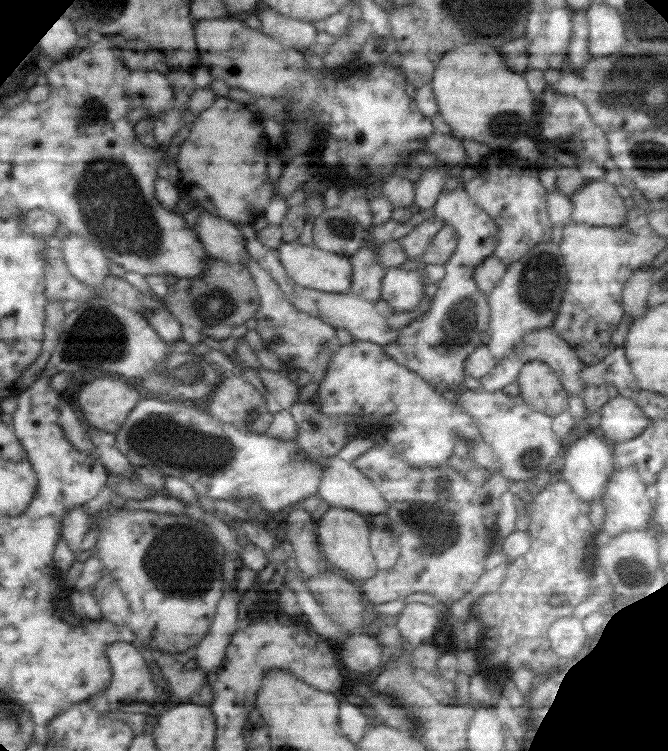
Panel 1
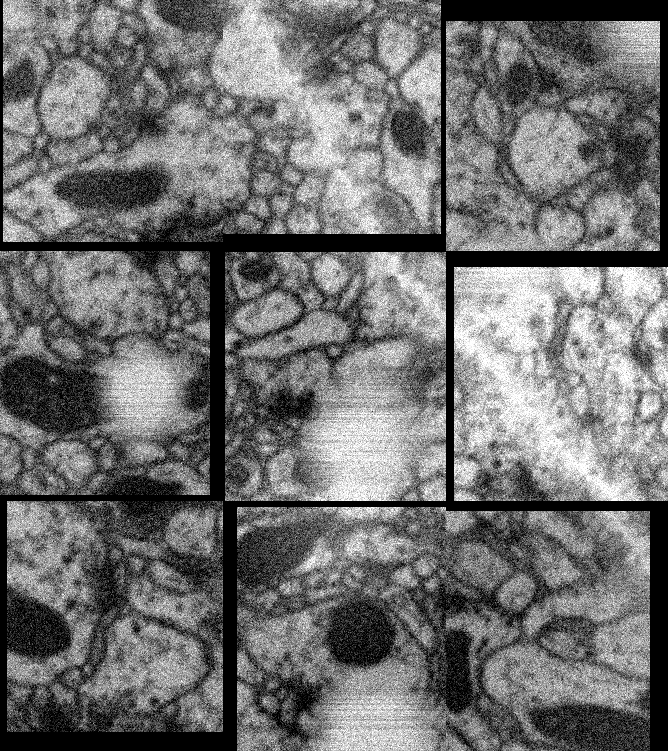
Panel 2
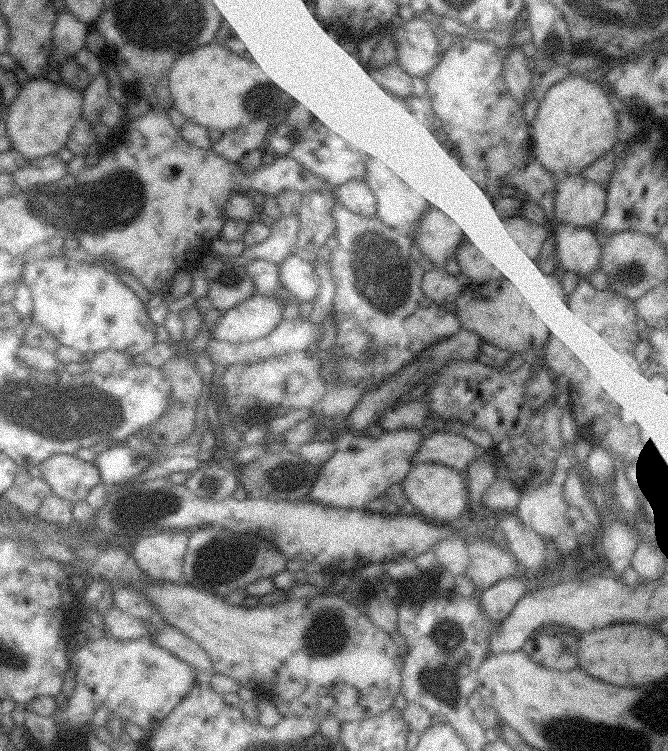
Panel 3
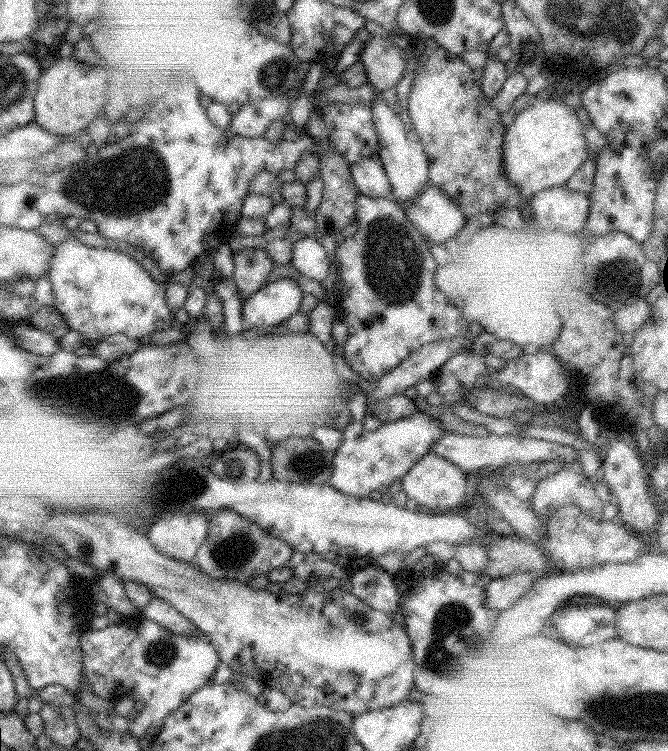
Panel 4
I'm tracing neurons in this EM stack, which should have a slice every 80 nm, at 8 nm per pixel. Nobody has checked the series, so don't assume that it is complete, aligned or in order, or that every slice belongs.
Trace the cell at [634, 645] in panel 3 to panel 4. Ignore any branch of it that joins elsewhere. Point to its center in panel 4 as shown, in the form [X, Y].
[663, 623]

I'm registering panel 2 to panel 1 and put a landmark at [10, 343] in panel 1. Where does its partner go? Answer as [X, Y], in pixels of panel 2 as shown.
[81, 553]

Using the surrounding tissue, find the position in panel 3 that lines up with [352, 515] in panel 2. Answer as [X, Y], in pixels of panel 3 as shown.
[320, 512]

